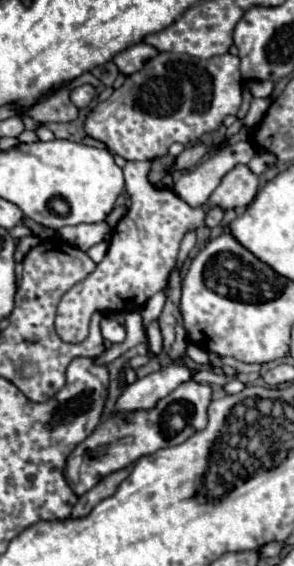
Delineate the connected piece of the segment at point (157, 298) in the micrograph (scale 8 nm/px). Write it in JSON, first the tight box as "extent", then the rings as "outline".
{"extent":[141,289,165,325],"outline":[[[165,289],[159,291],[157,295],[153,295],[153,297],[147,301],[147,305],[143,305],[143,309],[141,309],[141,317],[143,317],[145,325],[149,325],[153,319],[159,317],[163,305],[165,305]]]}

